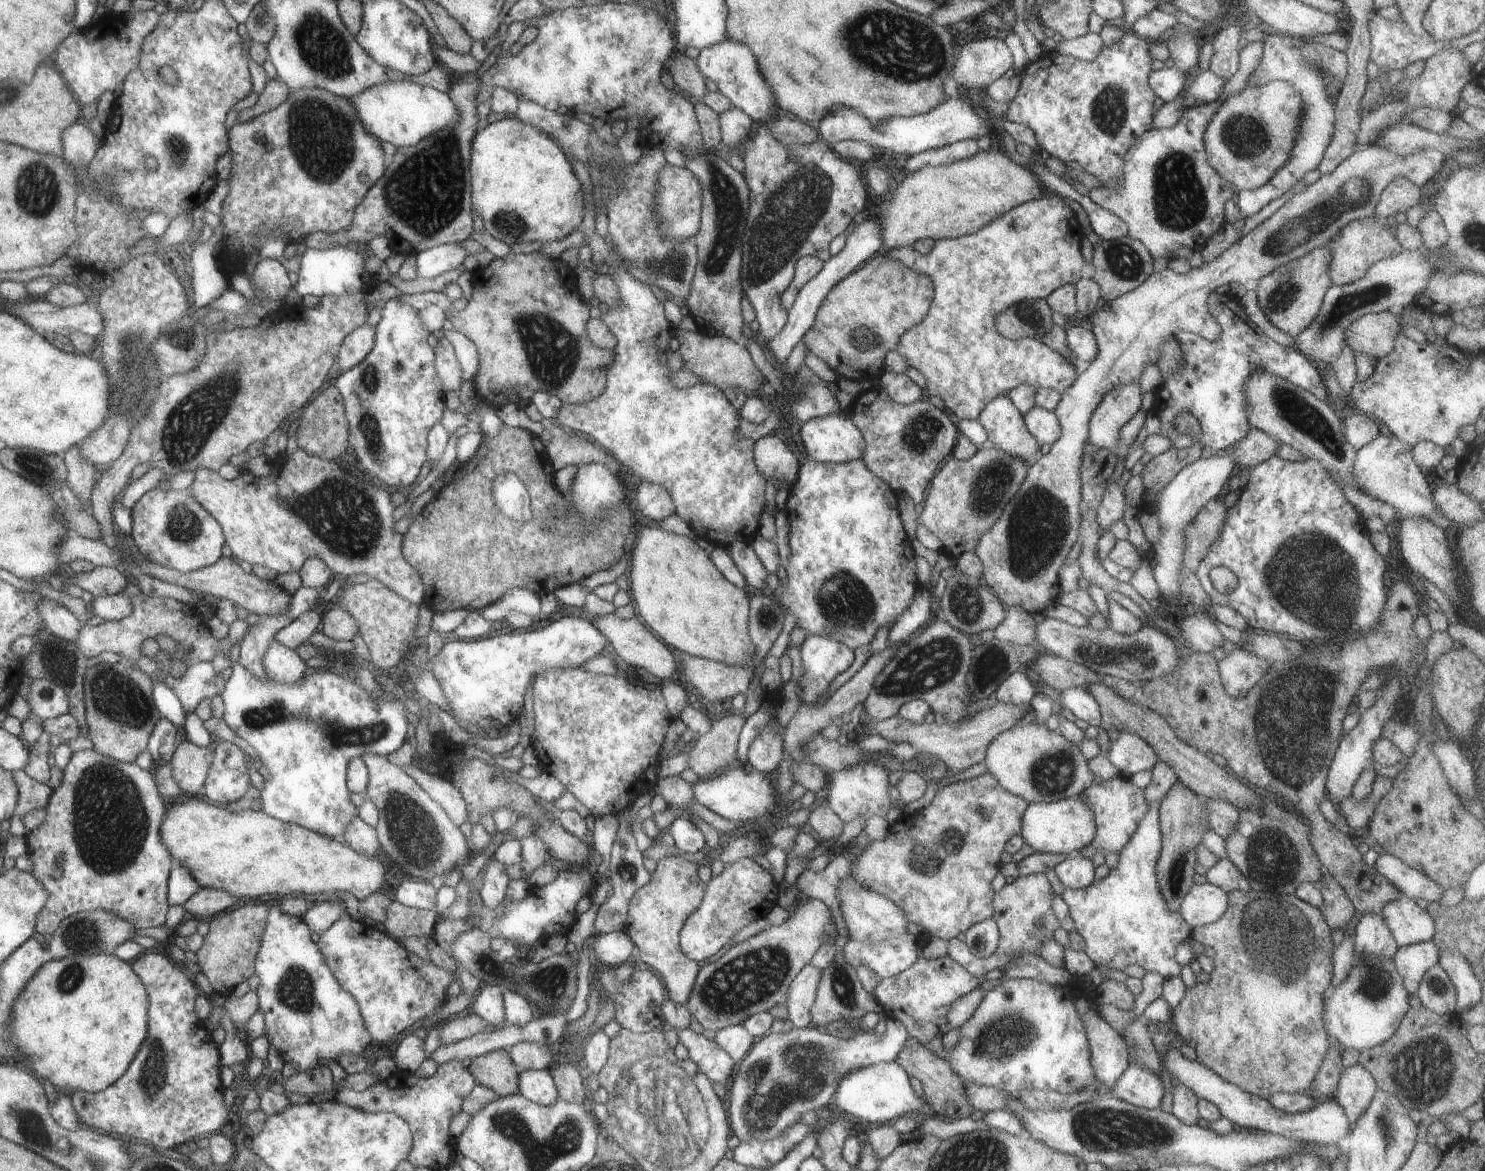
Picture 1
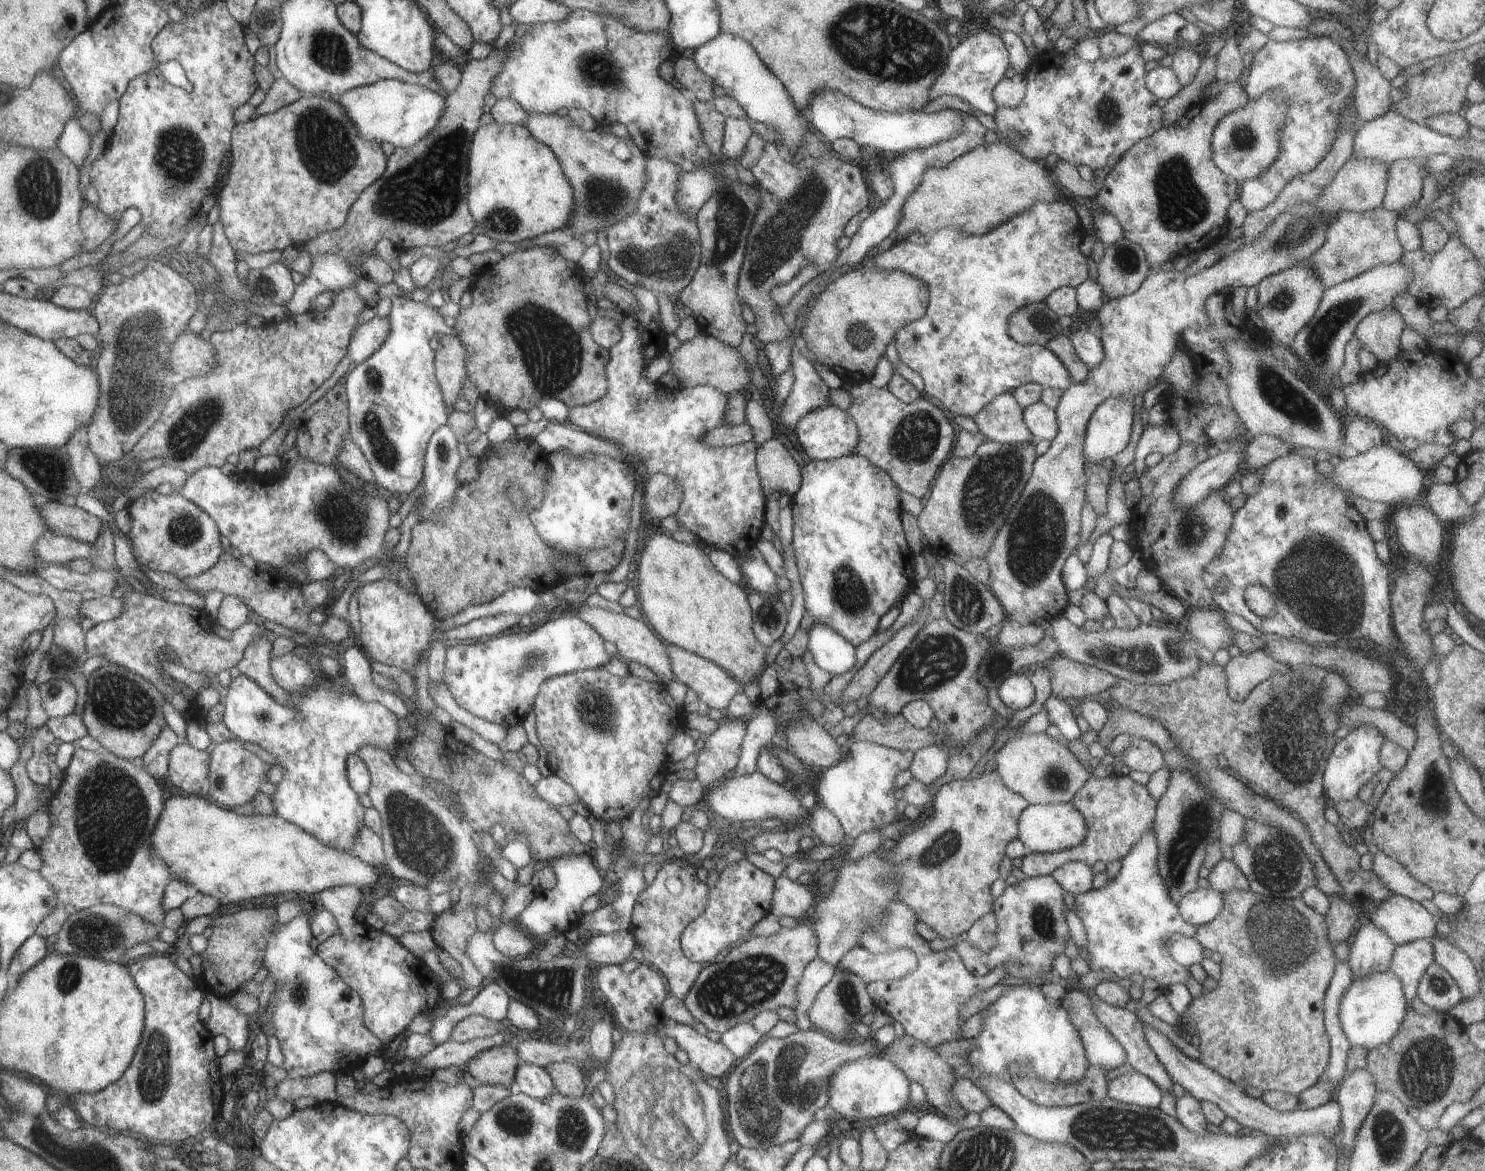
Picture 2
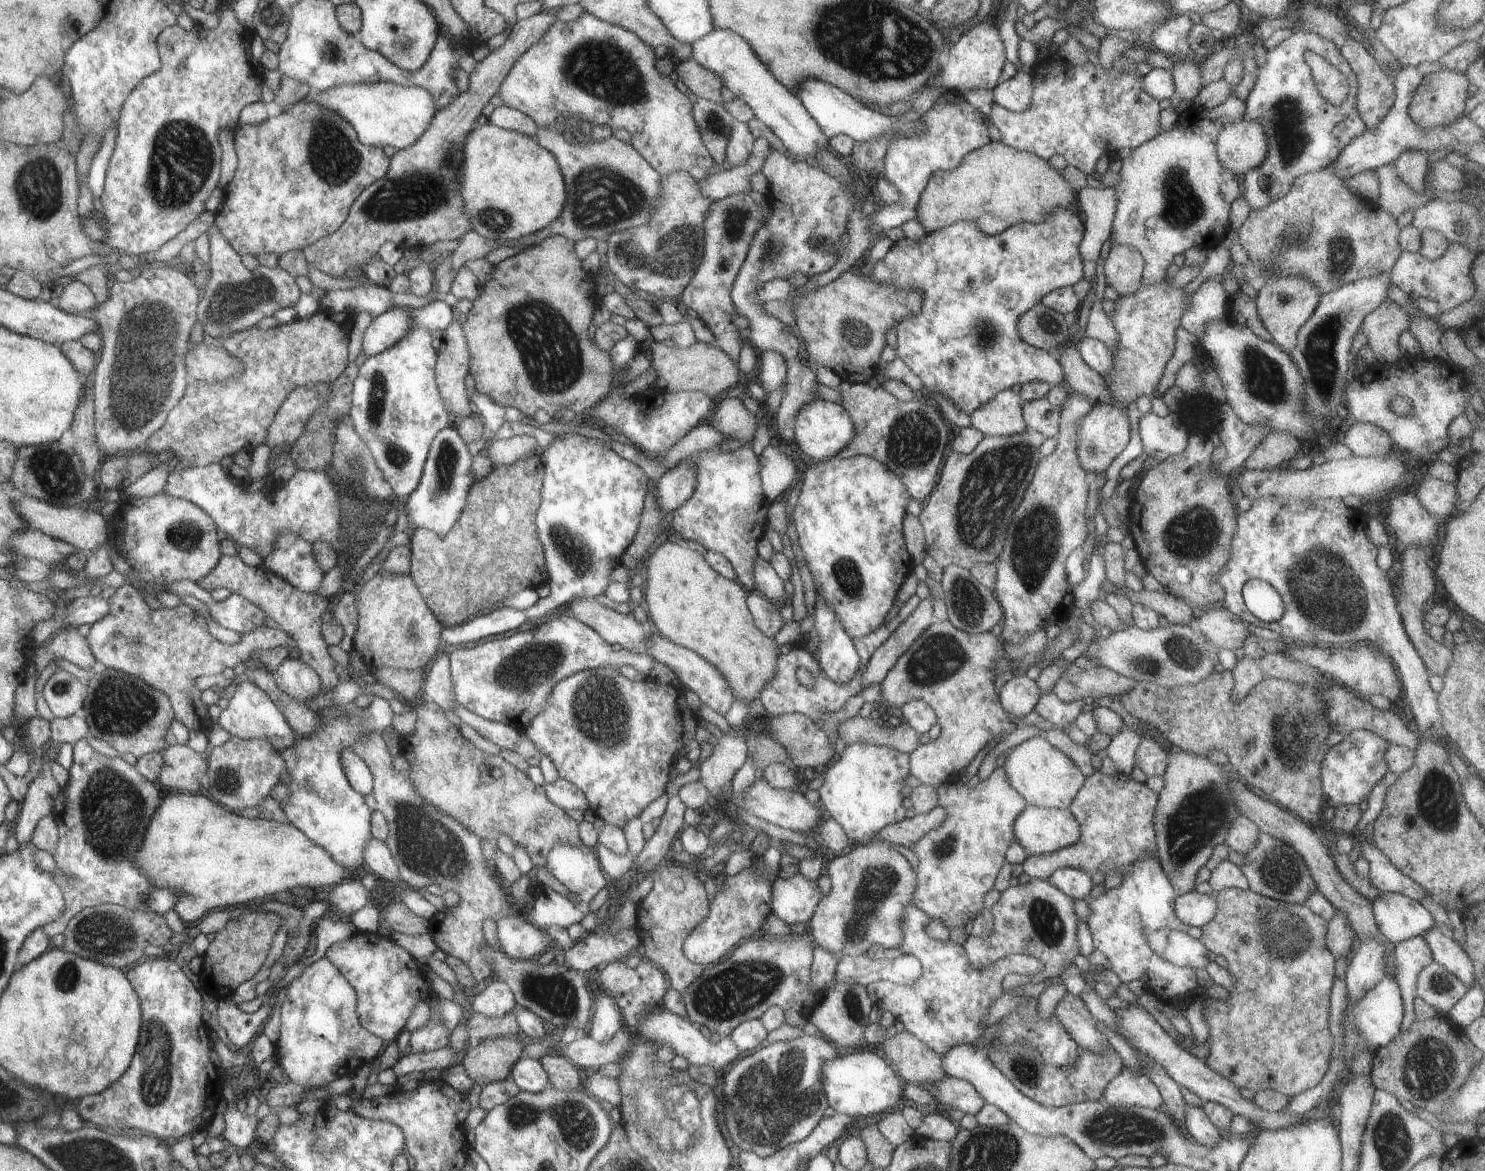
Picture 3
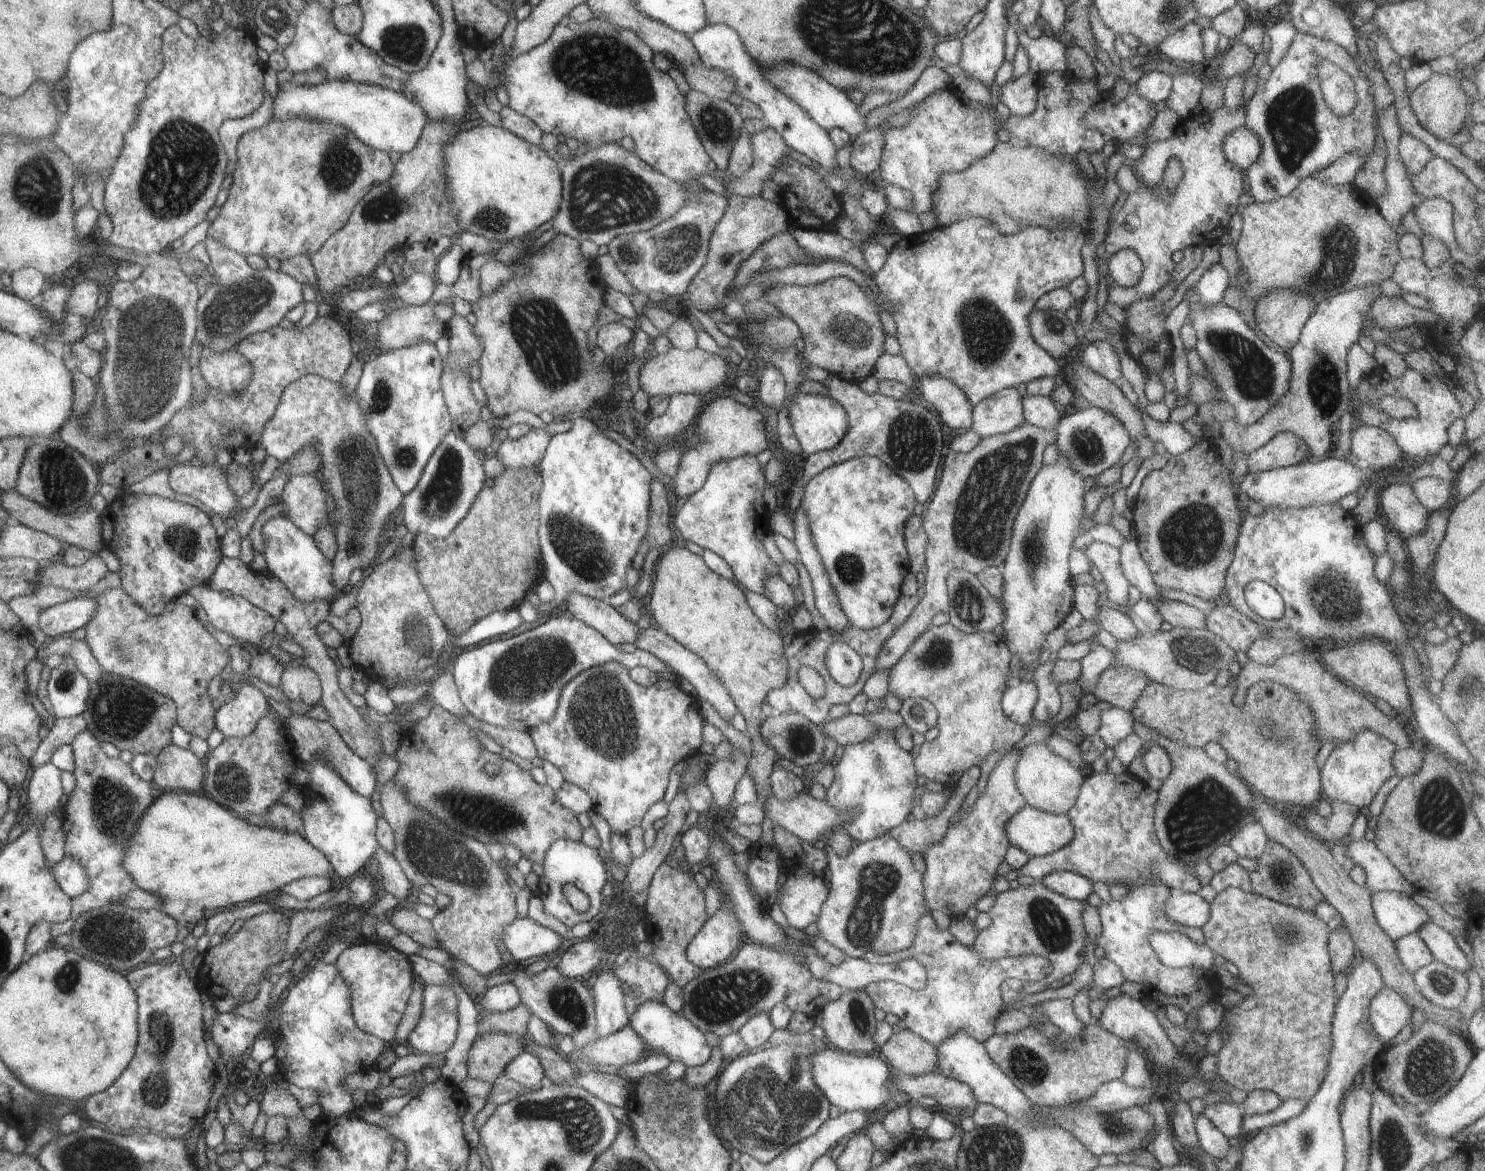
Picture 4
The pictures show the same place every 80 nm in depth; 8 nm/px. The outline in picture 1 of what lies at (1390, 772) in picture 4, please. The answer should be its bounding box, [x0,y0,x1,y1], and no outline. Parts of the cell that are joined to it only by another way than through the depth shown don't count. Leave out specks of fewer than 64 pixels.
[1325,676,1401,798]

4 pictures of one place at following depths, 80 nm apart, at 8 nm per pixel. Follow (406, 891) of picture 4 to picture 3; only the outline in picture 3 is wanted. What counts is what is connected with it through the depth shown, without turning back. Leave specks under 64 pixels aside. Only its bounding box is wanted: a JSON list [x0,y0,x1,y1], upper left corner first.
[365,838,402,888]

